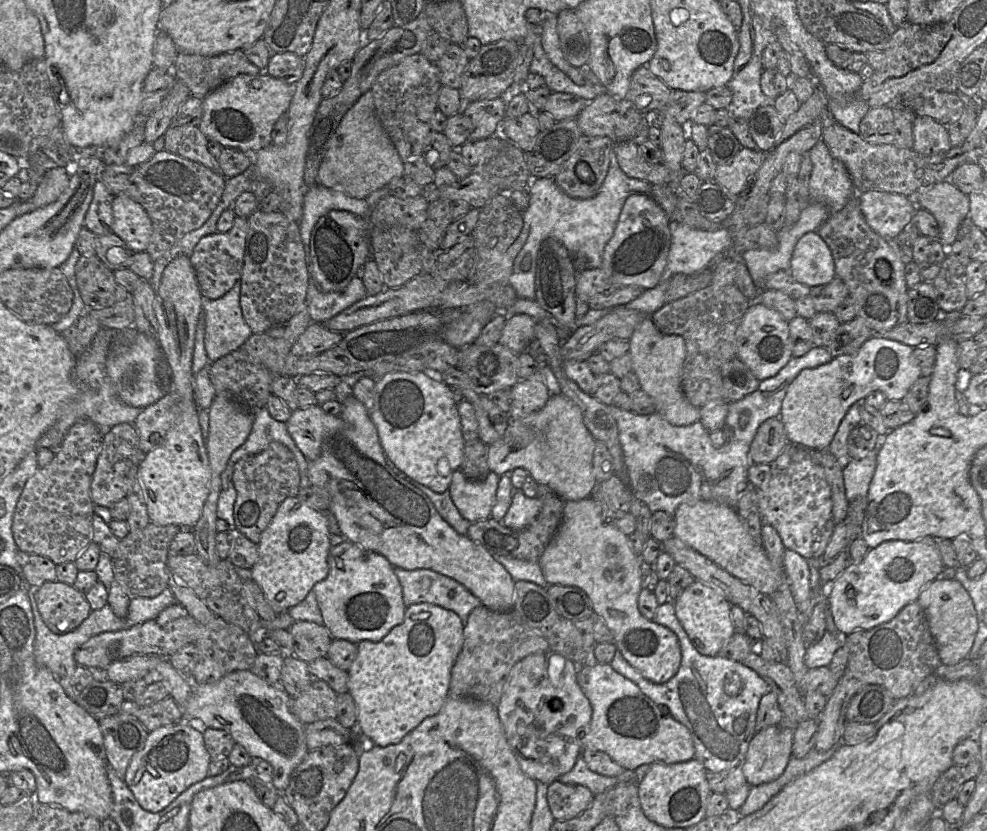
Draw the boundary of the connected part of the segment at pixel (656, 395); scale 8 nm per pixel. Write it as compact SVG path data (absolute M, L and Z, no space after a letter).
M650 316L636 327L628 340L632 360L632 371L636 374L641 389L656 405L656 412L675 426L690 425L700 420L699 408L693 406L684 395L681 387L683 365L686 357L686 345L682 336L660 332Z

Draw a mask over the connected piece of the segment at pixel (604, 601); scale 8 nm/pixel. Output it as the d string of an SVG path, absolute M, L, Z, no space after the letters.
M588 497L578 501L566 501L561 523L539 559L543 576L549 585L581 588L592 602L594 614L602 617L611 630L614 643L625 660L644 678L663 684L669 681L681 664L681 647L677 635L669 628L646 619L638 609L642 588L641 557L634 554L628 544L628 536L608 523L601 506Z

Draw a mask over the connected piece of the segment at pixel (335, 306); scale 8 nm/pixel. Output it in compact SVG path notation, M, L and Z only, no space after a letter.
M355 276L347 287L340 292L324 292L309 278L306 304L309 310L311 323L322 324L354 303L367 297L366 288L362 280Z

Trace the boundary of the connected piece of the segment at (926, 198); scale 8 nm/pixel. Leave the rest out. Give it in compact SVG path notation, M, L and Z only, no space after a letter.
M949 180L920 187L908 199L934 216L939 226L939 241L944 247L957 239L960 224L969 214L969 198Z

